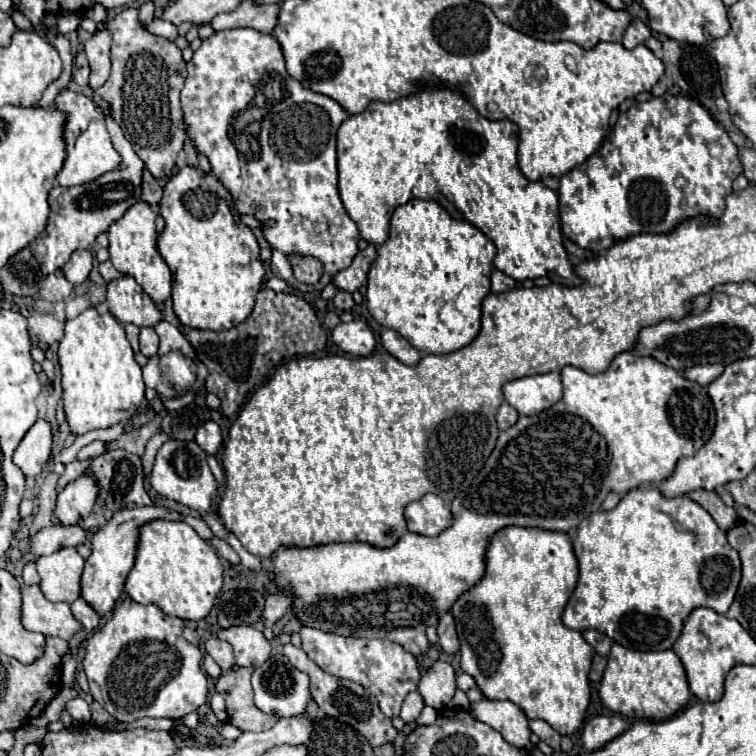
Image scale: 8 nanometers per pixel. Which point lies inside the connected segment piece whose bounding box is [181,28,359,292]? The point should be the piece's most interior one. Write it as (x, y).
(272, 142)

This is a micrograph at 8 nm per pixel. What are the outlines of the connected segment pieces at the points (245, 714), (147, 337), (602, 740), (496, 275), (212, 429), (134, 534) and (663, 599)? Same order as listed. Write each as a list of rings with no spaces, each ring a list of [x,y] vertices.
[[[233,668],[225,674],[221,674],[215,682],[215,688],[217,692],[225,698],[227,702],[227,714],[229,714],[229,722],[241,729],[242,731],[251,731],[251,730],[267,730],[271,728],[275,722],[277,722],[277,716],[275,714],[263,714],[255,702],[253,702],[253,688],[251,688],[251,672],[253,668]]]
[[[141,328],[139,346],[141,346],[141,354],[147,356],[147,358],[157,354],[157,350],[159,350],[159,336],[155,334],[153,328]]]
[[[619,714],[593,716],[581,728],[581,742],[587,752],[593,752],[593,750],[599,750],[601,746],[605,746],[609,740],[617,738],[627,728],[629,728],[629,722]]]
[[[493,270],[491,274],[491,292],[507,292],[515,288],[515,280],[501,270]]]
[[[207,422],[197,430],[195,442],[207,452],[207,454],[215,454],[221,446],[221,428],[217,426],[217,422]]]
[[[141,506],[141,508],[123,508],[113,514],[113,518],[99,528],[99,532],[93,534],[91,546],[93,552],[85,562],[85,572],[81,578],[81,590],[83,598],[103,616],[113,610],[115,600],[123,592],[125,578],[129,570],[135,564],[135,552],[139,544],[139,530],[143,524],[153,520],[181,520],[181,514],[177,510],[165,508],[165,506]]]
[[[651,486],[651,488],[633,488],[633,490],[629,490],[619,500],[619,504],[613,510],[609,510],[609,512],[599,510],[595,514],[589,514],[579,524],[577,538],[573,540],[573,546],[575,546],[575,556],[579,560],[579,582],[577,582],[577,588],[575,588],[571,600],[565,606],[563,624],[569,626],[569,628],[573,628],[573,630],[595,628],[599,632],[605,632],[609,638],[613,638],[621,646],[635,648],[635,650],[669,650],[675,644],[675,640],[681,636],[681,630],[683,630],[683,624],[685,624],[687,616],[695,608],[699,608],[699,606],[707,606],[707,608],[715,610],[717,614],[725,614],[729,610],[733,598],[735,598],[735,592],[737,592],[737,586],[739,586],[739,580],[741,580],[741,560],[739,560],[739,554],[727,542],[727,534],[723,530],[719,530],[719,526],[715,524],[715,520],[711,518],[711,514],[701,504],[693,502],[687,496],[665,498],[659,492],[659,488],[655,488],[655,486]]]

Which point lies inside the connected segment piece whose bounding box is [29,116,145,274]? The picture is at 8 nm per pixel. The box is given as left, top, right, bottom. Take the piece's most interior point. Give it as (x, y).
(79, 214)

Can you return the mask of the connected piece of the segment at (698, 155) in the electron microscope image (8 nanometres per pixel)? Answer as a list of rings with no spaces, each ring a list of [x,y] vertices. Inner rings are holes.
[[[663,94],[659,98],[635,104],[627,112],[621,112],[613,132],[607,136],[603,146],[591,158],[561,178],[561,230],[577,246],[599,254],[607,250],[611,242],[615,244],[633,234],[671,232],[679,222],[701,214],[719,218],[725,210],[725,198],[731,194],[731,184],[741,172],[743,168],[739,162],[737,146],[731,142],[729,134],[713,120],[713,116],[699,102],[687,96]],[[677,176],[685,176],[689,186],[683,190],[673,186]]]

